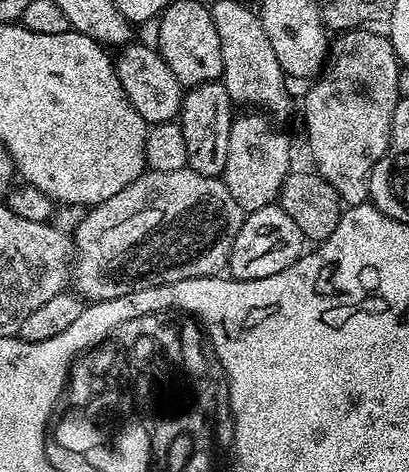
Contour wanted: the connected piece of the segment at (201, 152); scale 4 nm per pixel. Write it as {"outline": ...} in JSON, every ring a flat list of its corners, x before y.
{"outline":[[220,82,201,83,189,88,182,97,182,114,180,122,184,129,184,146,188,149,186,166,191,171,204,177,219,178,224,173,224,165,228,165,228,133,236,118,236,104,228,97,228,89]]}

